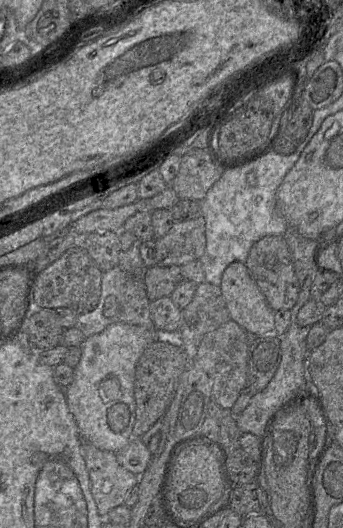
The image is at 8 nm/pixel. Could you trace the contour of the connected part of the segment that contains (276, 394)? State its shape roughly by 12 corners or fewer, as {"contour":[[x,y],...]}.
{"contour":[[311,271],[280,335],[281,361],[264,389],[236,418],[260,438],[267,420],[296,398],[309,398],[306,338],[297,324],[311,299]]}

